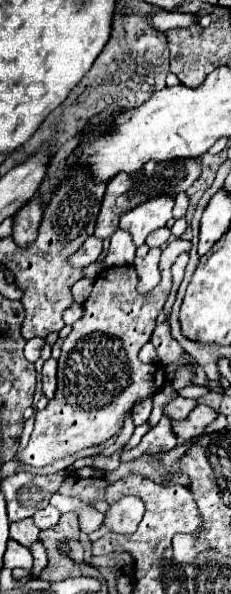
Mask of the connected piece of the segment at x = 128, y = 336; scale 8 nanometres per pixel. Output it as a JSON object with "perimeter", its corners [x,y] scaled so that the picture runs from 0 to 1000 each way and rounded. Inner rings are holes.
{"perimeter":[[[745,404],[727,414],[710,414],[701,431],[693,431],[693,478],[649,488],[641,495],[606,495],[589,488],[597,478],[597,461],[571,444],[545,448],[502,448],[502,451],[459,451],[424,461],[407,475],[407,488],[364,508],[364,532],[312,545],[312,559],[268,579],[268,599],[251,606],[251,657],[242,667],[208,677],[190,690],[165,690],[156,697],[156,714],[147,727],[130,734],[121,751],[87,761],[78,774],[87,781],[139,785],[139,788],[190,788],[242,774],[268,774],[294,764],[320,764],[355,754],[424,751],[450,747],[468,737],[519,727],[528,707],[554,694],[571,694],[580,680],[649,670],[675,663],[675,657],[710,646],[710,626],[701,616],[632,616],[597,606],[597,589],[632,579],[632,569],[649,569],[667,549],[675,549],[675,532],[693,529],[736,485],[745,485],[745,461],[736,448],[753,438],[823,421],[814,404]]]}

